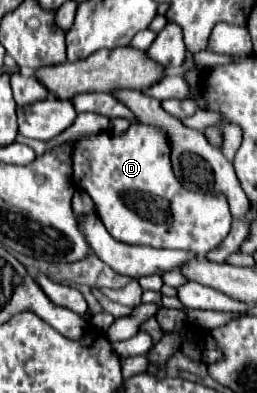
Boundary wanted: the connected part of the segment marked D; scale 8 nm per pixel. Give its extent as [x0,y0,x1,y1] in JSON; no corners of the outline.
[72,124,232,254]

